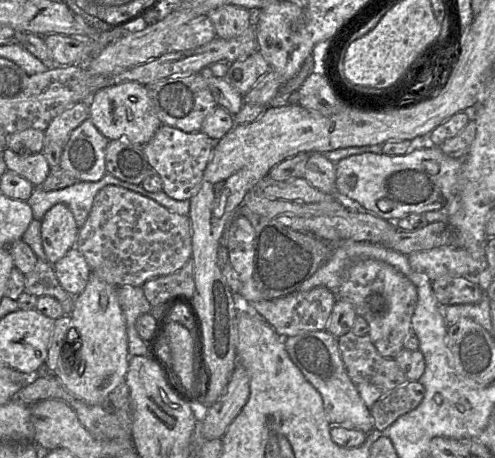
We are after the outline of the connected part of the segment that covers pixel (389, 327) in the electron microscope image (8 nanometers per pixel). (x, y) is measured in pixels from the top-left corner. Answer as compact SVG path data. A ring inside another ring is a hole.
M371 258L363 259L349 268L346 279L335 293L338 298L350 301L357 315L367 321L368 336L381 356L394 359L404 349L404 339L412 328L412 316L418 299L416 286L405 275L386 262Z

